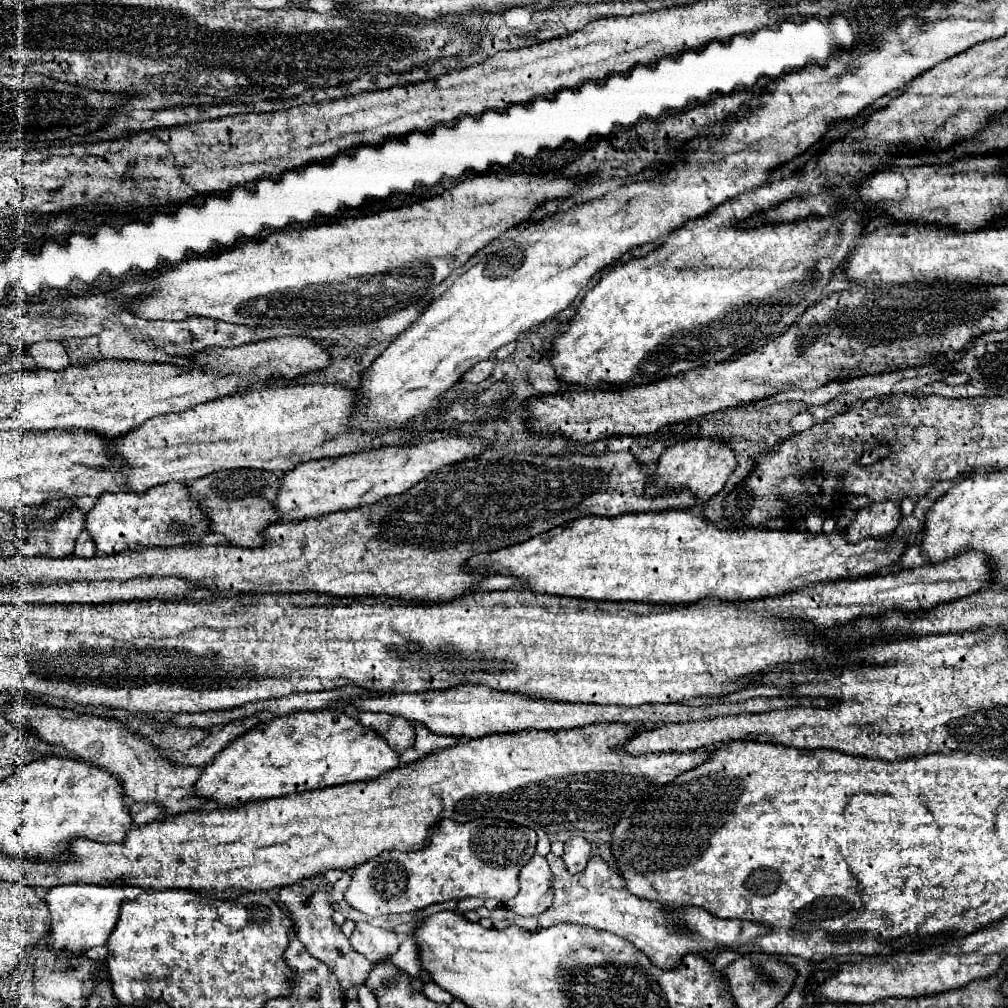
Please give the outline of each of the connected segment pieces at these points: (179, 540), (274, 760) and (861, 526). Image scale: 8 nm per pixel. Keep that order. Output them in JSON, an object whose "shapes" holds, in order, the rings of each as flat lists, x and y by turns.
{"shapes":[[[168,482,154,486,144,494,102,494,96,506,86,514,86,528,92,534,96,548,106,554,134,550,138,546,192,546,200,544,210,534,210,520,196,500,188,494,188,486,182,482]],[[340,710,292,712,286,714,286,718,278,716,258,724,258,728,230,742,218,758,204,768,196,782,196,792,230,808,294,792,376,780,380,774,398,766,400,754,358,718]],[[872,502,866,508,860,508,852,524,846,528,846,538,856,542,864,536,888,538,894,534,900,522,900,506,894,502]]]}

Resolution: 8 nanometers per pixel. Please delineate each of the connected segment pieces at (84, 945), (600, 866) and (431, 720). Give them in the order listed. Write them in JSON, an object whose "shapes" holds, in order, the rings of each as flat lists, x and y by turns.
{"shapes":[[[66,884,46,892,46,904,52,914,50,938,54,950,82,954,94,946,104,946,114,930,120,914,120,906,126,900,124,888,118,886,94,886,94,884]],[[552,852,546,856,551,871,554,872,554,902,552,906,542,912,538,918,522,918,508,910,506,906,498,906,492,910,492,924,496,924,498,930,508,928,512,924,524,928,524,930,540,930,550,928,558,922,570,922,570,924,582,924,596,930,608,930,612,934,618,934,632,942,640,952,644,952,650,962,658,968,676,966,684,954,720,954,726,948,742,948,746,944,754,944,754,940,766,932,770,932,768,926,746,922,746,920,722,920,706,910,694,906,672,906,666,908,660,902,644,900,626,890,624,878,612,870,602,858,592,858,582,874,568,874,564,860,554,856]],[[462,684,448,690,428,690,428,692,412,692,412,694,384,694,378,698,354,700,346,704,348,708,368,710,368,712,388,712,396,716,404,716,410,722,426,724,434,734,444,736,458,736,458,738,480,738,488,734,500,732,520,732,520,730,560,730,560,728,580,728,594,722,638,722,638,724,668,724,668,722,690,722,690,720,704,720,714,716,730,716,730,714,744,714,744,712,770,712,778,708,790,706,816,706,828,708,832,706,826,698,754,698,738,704,708,704,708,706,688,706,688,704,640,704,640,706,618,706,618,704,576,704,576,702,560,702,560,700,546,700,546,698,532,698,524,694,512,692,498,692,488,686,472,686]]]}

